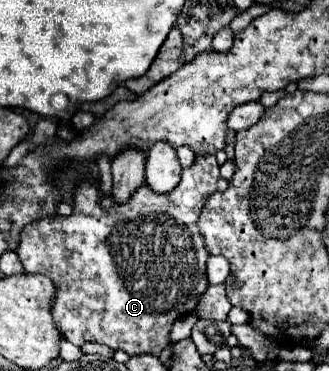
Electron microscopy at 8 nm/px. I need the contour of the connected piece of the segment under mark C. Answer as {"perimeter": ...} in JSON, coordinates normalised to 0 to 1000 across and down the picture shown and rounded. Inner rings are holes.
{"perimeter":[[[650,418],[602,423],[608,434],[571,456],[553,456],[553,482],[523,520],[462,520],[462,509],[450,509],[438,493],[389,547],[353,547],[340,520],[316,520],[304,509],[304,493],[249,488],[225,504],[219,574],[207,585],[158,580],[128,590],[122,606],[79,606],[67,617],[49,682],[73,714],[73,736],[128,736],[158,752],[170,774],[158,854],[195,914],[219,919],[225,930],[298,919],[334,941],[371,941],[389,957],[486,957],[486,946],[517,925],[511,903],[523,871],[571,849],[632,774],[632,682],[620,671],[614,633],[596,617],[596,596],[626,531],[657,515],[669,445]],[[371,596],[377,644],[328,644],[347,612]]]}

